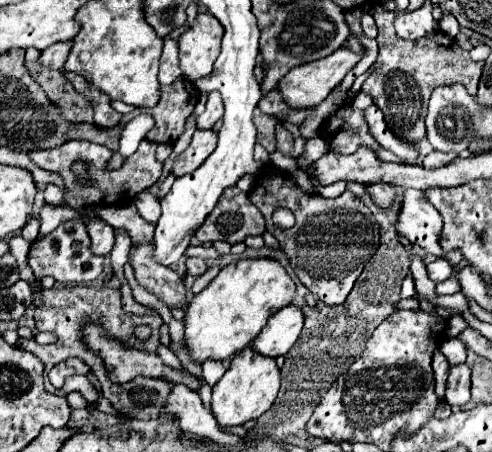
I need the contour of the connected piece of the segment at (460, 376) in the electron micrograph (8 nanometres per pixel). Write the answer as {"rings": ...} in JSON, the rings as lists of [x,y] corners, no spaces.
{"rings":[[[466,364],[452,366],[444,398],[450,406],[464,406],[470,400],[470,368]]]}

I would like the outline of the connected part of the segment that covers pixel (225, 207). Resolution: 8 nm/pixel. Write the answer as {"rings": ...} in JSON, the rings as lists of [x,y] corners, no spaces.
{"rings":[[[230,186],[222,192],[218,204],[208,214],[204,224],[196,230],[200,242],[226,240],[230,244],[242,242],[248,234],[264,232],[264,216],[250,202],[248,194]]]}

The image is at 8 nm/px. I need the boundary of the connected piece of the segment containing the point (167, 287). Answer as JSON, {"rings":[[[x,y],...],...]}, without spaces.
{"rings":[[[152,244],[136,246],[130,252],[130,262],[134,266],[136,282],[150,294],[154,294],[158,300],[162,300],[168,308],[180,308],[186,310],[186,286],[178,272],[174,272],[168,266],[162,266],[150,258]]]}

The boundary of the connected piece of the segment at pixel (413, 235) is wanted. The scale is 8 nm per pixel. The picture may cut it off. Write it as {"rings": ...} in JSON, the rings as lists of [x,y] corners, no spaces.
{"rings":[[[404,190],[402,206],[396,218],[396,230],[408,236],[416,246],[424,248],[428,254],[444,256],[438,236],[442,228],[440,212],[428,202],[426,194],[420,190]]]}

